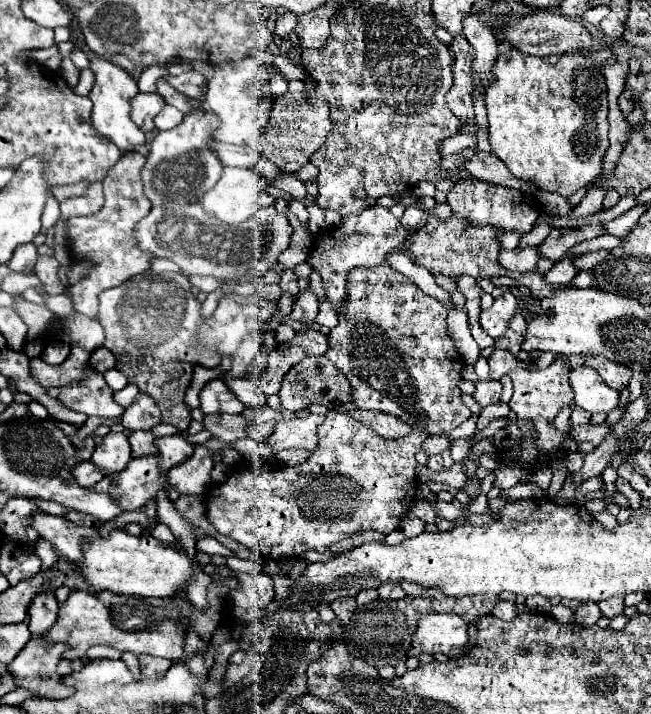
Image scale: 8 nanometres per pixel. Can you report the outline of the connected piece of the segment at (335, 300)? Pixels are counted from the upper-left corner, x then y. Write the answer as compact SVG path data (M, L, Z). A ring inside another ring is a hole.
M369 206L363 214L351 214L343 218L341 226L333 230L325 230L313 238L313 248L307 258L313 270L317 270L323 278L323 288L329 302L335 310L341 310L345 300L345 282L347 272L355 266L379 266L385 262L385 254L393 250L403 250L411 256L415 264L425 266L431 274L445 274L453 280L461 274L469 274L473 278L491 280L495 276L509 276L517 284L525 284L535 298L549 298L555 290L569 286L547 286L547 280L537 270L533 272L509 272L499 266L499 236L503 230L493 226L475 226L473 222L461 220L457 214L451 214L447 220L439 220L431 210L427 214L427 224L419 230L407 230L401 224L393 224L393 214L383 206Z

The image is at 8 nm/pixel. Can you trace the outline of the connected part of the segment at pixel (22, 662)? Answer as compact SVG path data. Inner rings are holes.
M31 638L17 658L7 666L7 670L17 678L17 686L35 692L35 696L67 698L75 694L75 688L63 684L63 678L55 674L65 650L69 650L67 644Z

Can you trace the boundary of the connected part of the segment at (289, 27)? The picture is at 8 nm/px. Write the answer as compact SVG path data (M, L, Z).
M287 12L287 14L283 14L283 16L277 18L275 32L277 32L281 38L285 38L285 36L289 36L289 34L295 30L295 26L297 26L297 16L291 14L291 12Z

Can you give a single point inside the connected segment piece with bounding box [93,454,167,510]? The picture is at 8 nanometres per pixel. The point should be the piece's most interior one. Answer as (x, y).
(133, 487)

